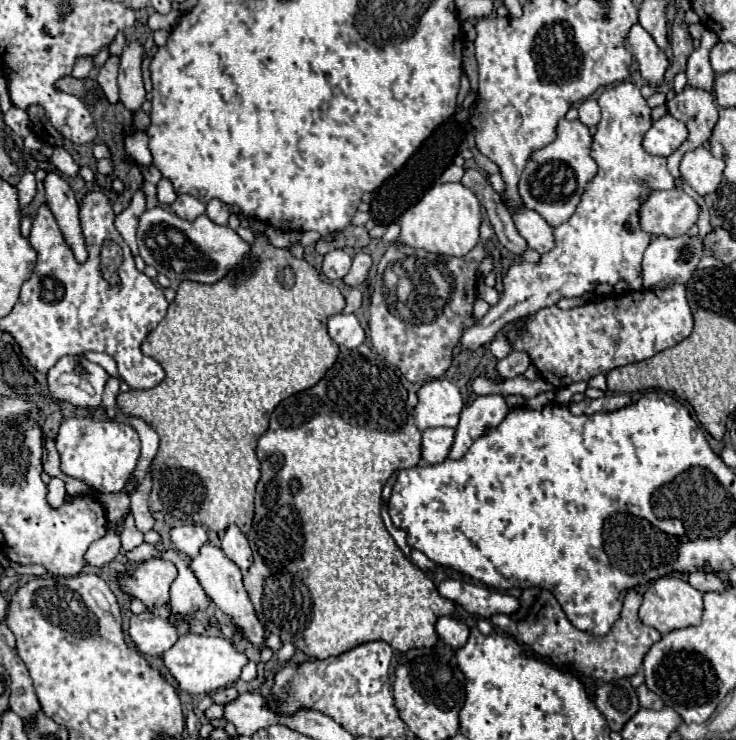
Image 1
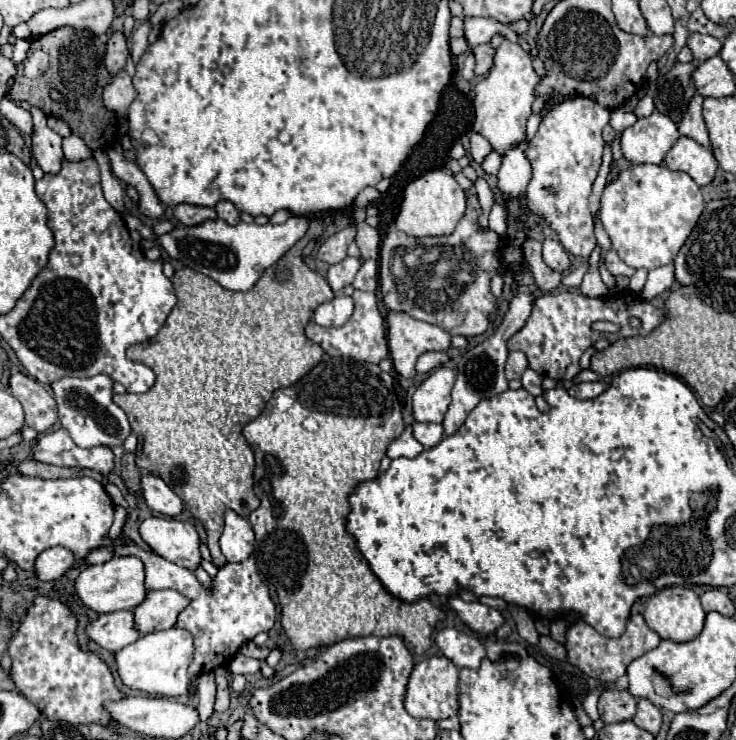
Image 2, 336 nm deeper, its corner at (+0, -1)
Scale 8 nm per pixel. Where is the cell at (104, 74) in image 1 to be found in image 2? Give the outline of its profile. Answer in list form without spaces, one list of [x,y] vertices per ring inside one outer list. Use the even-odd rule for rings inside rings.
[[[122,31],[112,33],[112,37],[106,43],[106,57],[104,57],[104,65],[110,71],[110,75],[116,75],[120,69],[124,69],[128,59],[128,43]]]

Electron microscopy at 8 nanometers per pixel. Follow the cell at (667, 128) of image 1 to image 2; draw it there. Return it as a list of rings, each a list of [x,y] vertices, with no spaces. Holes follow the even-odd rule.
[[[662,113],[638,119],[620,137],[620,147],[630,163],[656,163],[664,161],[668,149],[678,141],[680,133],[676,123]]]

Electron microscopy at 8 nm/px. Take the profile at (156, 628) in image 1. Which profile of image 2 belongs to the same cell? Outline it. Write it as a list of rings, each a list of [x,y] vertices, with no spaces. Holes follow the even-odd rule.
[[[132,611],[98,615],[94,621],[88,623],[86,635],[108,651],[122,649],[124,645],[130,645],[140,637],[140,633],[136,633],[136,627],[132,625]]]

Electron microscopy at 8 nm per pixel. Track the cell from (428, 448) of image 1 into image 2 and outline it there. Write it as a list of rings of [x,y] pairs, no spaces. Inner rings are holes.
[[[416,421],[412,425],[412,433],[426,449],[430,449],[432,445],[438,445],[442,441],[442,437],[444,437],[444,429],[438,423],[418,423]]]

